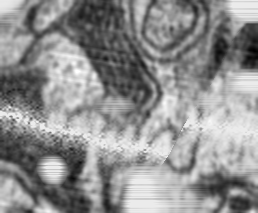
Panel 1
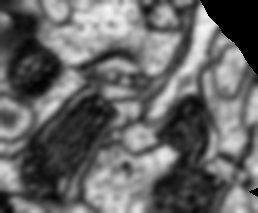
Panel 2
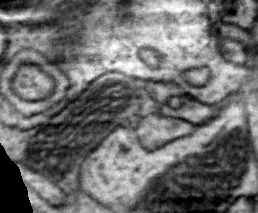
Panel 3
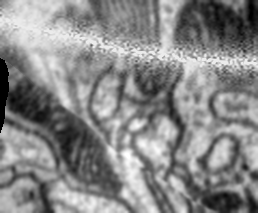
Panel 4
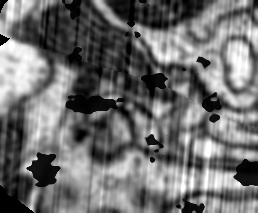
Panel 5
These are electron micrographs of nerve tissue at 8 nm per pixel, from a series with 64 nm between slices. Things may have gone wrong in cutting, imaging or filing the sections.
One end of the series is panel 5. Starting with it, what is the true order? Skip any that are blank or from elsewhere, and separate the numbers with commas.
5, 4, 2, 3, 1

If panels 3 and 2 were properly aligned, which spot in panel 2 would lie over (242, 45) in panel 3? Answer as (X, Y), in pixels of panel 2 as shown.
(178, 15)

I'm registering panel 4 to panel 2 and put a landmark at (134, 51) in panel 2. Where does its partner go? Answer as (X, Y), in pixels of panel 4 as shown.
(151, 145)

